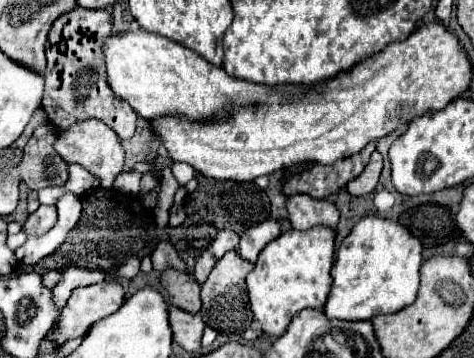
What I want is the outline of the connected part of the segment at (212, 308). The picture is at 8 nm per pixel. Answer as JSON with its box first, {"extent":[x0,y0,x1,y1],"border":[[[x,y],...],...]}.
{"extent":[202,251,252,335],"border":[[[230,251],[228,255],[222,257],[222,261],[216,263],[212,269],[210,277],[202,285],[202,319],[208,327],[216,329],[222,335],[242,335],[250,325],[252,325],[252,315],[250,315],[250,301],[246,295],[246,275],[252,271],[252,263],[242,259],[236,251]]]}

